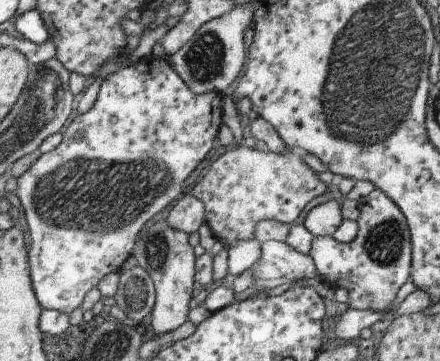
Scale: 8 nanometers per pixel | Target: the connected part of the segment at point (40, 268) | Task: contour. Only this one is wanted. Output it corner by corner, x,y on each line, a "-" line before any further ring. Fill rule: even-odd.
153,54
140,58
130,66
119,68
115,73
107,76
103,80
91,106
85,114
77,116
63,134
63,141
57,148
46,152
33,164
25,174
17,176
17,195
27,220
27,230
31,237
31,245
27,252
29,260
29,278
33,286
33,294
39,302
42,309
54,309
67,315
71,314
75,308
81,307
85,294
89,290
97,287
101,279
109,273
119,272
124,262
131,256
135,243
142,229
146,226
151,218
156,217
163,208
169,206
183,192
183,182
191,176
191,172
199,166
199,162
209,154
213,148
213,142
217,138
219,128
222,125
222,94
218,92
205,93
196,95
189,90
189,87
181,80
181,77
175,72
175,69
163,57
155,57
-
81,133
81,139
76,138
76,134

